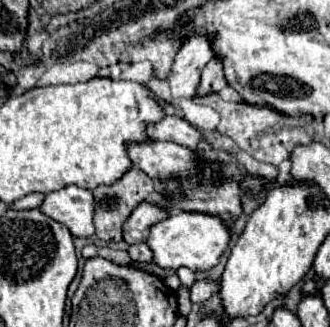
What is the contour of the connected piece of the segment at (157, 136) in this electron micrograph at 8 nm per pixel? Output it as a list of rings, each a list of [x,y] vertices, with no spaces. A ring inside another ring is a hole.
[[[165,116],[163,120],[149,124],[149,128],[145,132],[151,140],[169,140],[169,142],[187,146],[191,150],[195,150],[199,146],[199,142],[203,140],[201,134],[179,116]]]

